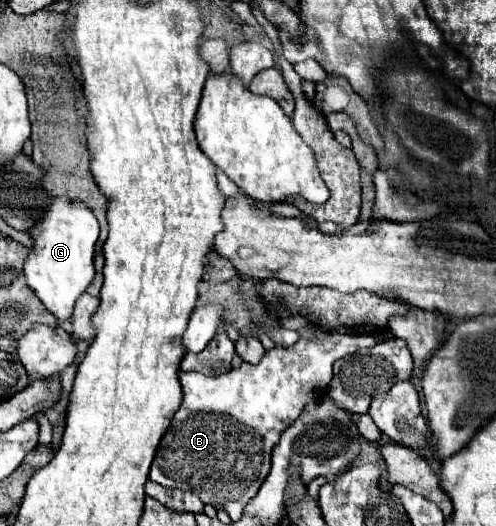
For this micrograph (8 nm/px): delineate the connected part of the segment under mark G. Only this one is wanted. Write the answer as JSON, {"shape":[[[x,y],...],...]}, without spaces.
{"shape":[[[51,196],[41,220],[29,230],[29,234],[33,238],[33,248],[29,250],[23,268],[27,286],[59,322],[69,320],[75,300],[85,292],[95,276],[93,254],[99,238],[99,222],[85,202]]]}

